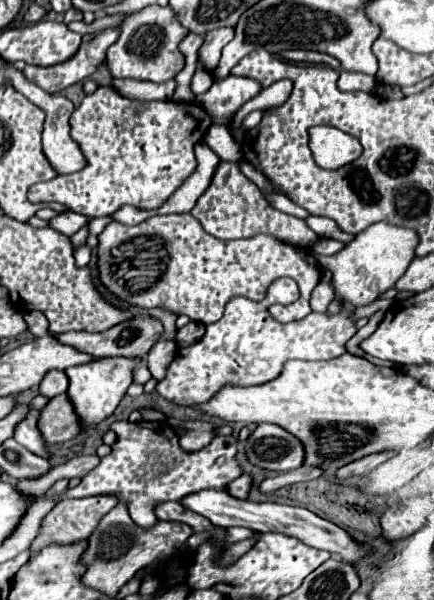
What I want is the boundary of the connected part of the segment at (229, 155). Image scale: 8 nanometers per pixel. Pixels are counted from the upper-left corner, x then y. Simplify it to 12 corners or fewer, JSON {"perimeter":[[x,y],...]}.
{"perimeter":[[212,125],[205,142],[222,161],[239,162],[240,145],[224,125]]}

